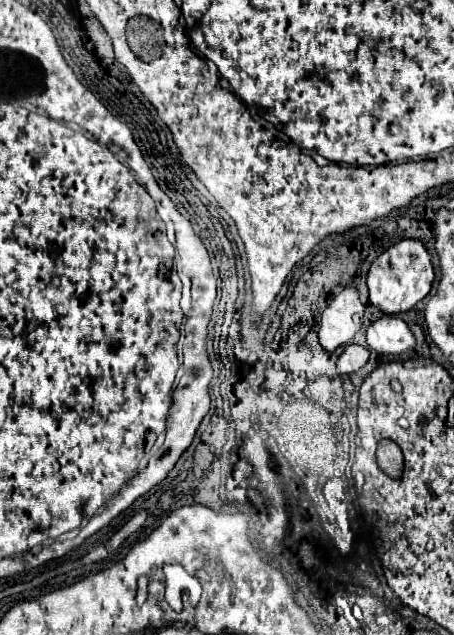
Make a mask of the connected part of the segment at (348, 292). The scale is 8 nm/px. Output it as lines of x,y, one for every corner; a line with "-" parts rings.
342,289
322,313
318,329
320,345
326,351
336,351
338,347
346,345
362,327
362,315
364,305
360,301
358,289

